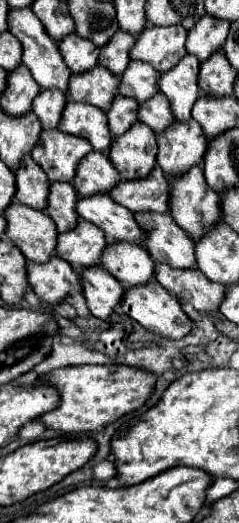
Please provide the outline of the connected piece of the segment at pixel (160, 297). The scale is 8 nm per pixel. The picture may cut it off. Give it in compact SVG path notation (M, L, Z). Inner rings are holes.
M157 280L141 288L127 288L121 304L123 312L147 330L179 340L193 330L193 320L183 312L179 300Z

